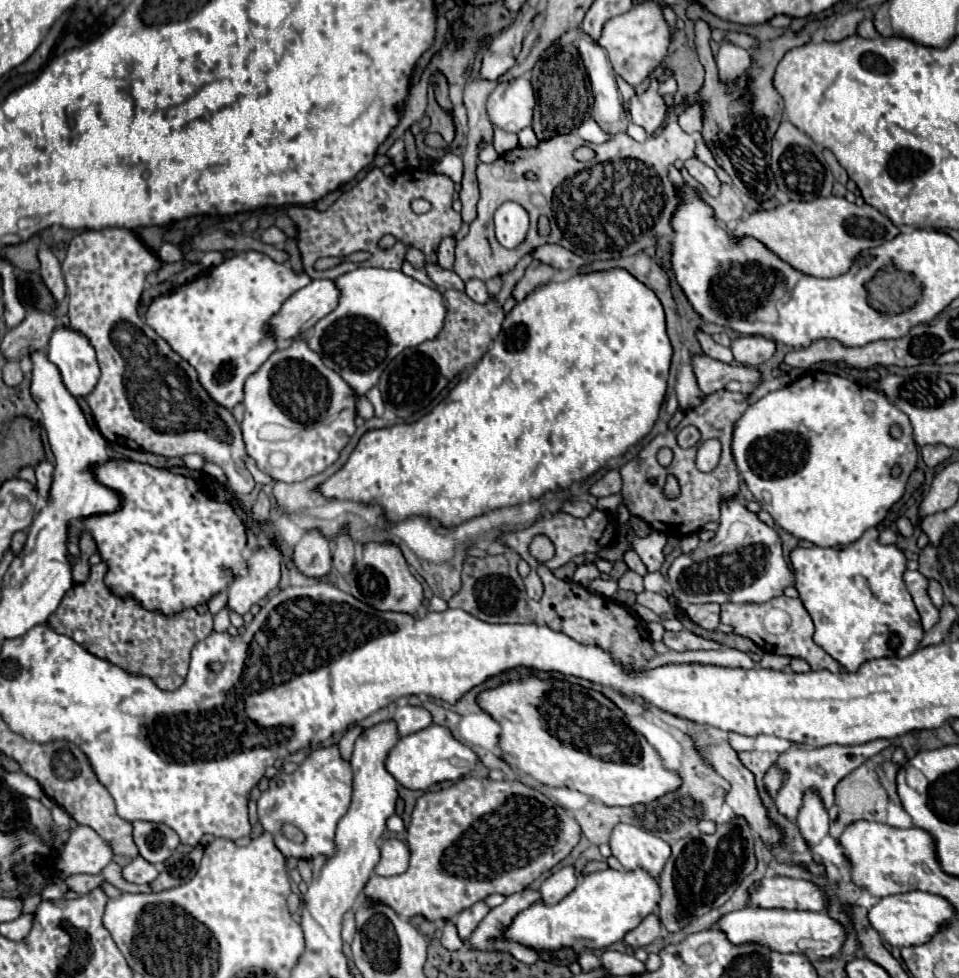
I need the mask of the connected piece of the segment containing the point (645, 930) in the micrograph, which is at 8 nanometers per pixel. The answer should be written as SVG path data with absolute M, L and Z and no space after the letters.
M653 912L637 928L633 928L633 932L627 932L623 940L631 948L641 948L641 946L649 946L659 936L661 936L661 920Z

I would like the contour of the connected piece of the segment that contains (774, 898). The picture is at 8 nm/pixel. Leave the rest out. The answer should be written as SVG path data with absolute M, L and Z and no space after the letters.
M767 875L749 894L749 902L759 908L783 908L783 910L809 910L823 912L827 906L821 890L807 882L795 878L781 878Z

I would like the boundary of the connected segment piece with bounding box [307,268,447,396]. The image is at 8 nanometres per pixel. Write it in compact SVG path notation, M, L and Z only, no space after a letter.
M357 268L353 272L345 272L335 282L339 290L339 304L337 308L321 318L309 332L307 344L313 352L317 352L325 366L339 372L339 376L351 386L357 396L363 396L367 390L377 386L377 380L383 372L383 366L391 362L399 352L405 348L423 344L425 340L433 340L445 320L445 304L443 294L417 282L415 278L399 272L399 270L385 270L385 268Z

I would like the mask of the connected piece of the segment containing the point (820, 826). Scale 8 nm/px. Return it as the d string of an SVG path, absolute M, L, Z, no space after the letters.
M811 788L803 794L803 804L797 814L797 824L809 846L819 842L829 832L829 814L817 790Z

